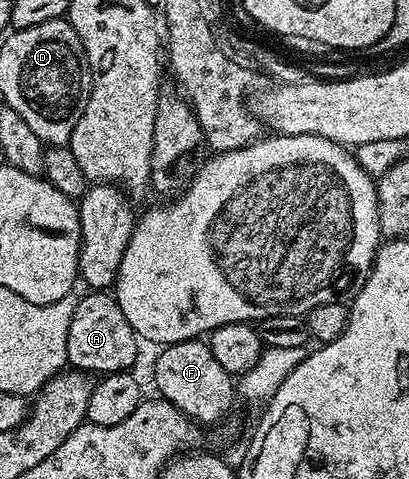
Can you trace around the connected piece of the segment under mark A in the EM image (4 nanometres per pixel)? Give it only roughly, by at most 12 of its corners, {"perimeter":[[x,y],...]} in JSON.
{"perimeter":[[116,295],[73,305],[67,361],[108,374],[132,369],[139,337]]}

